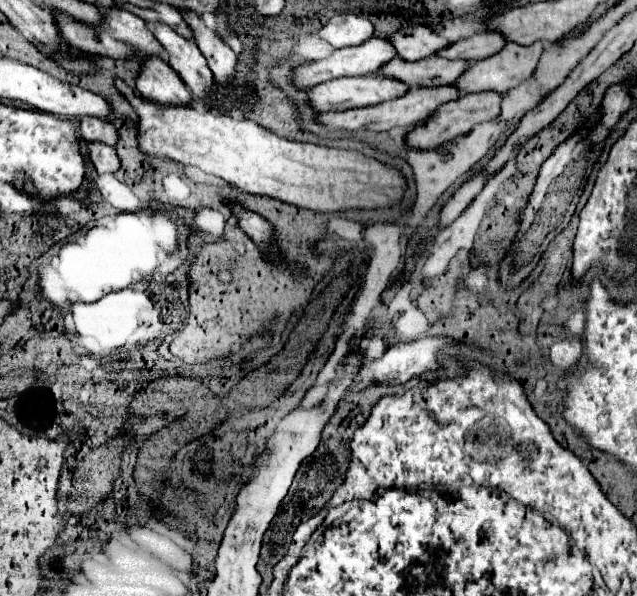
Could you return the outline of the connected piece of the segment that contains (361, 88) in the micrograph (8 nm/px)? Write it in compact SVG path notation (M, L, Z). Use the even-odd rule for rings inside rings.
M360 76L360 78L338 78L314 86L308 96L312 106L320 112L330 110L350 110L372 104L382 104L386 100L400 98L408 92L402 80L388 76Z

